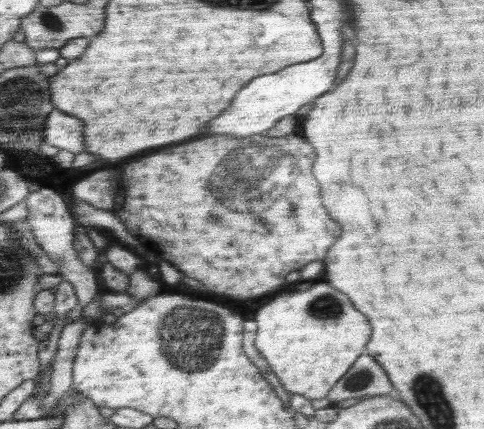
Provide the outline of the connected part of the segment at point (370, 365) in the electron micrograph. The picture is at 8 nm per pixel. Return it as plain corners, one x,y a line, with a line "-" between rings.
362,353
354,365
330,389
326,399
331,405
346,399
364,399
372,396
386,396
393,385
384,368

